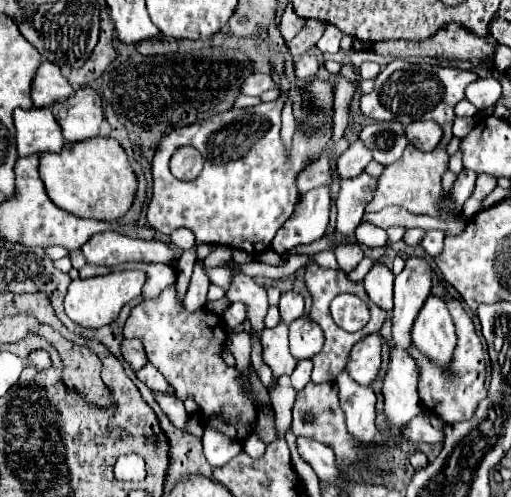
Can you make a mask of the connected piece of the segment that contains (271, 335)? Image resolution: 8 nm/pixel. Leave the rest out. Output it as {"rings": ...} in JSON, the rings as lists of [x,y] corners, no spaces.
{"rings":[[[280,322],[274,328],[262,330],[262,358],[274,372],[274,376],[292,374],[298,360],[288,350],[288,326]]]}

